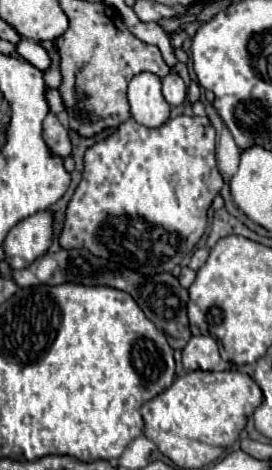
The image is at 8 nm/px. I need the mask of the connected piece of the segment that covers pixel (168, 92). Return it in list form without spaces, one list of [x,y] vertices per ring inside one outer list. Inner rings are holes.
[[[169,73],[165,79],[163,79],[163,97],[167,99],[169,105],[177,107],[185,101],[187,97],[187,87],[183,83],[183,79],[179,75],[173,75]]]

